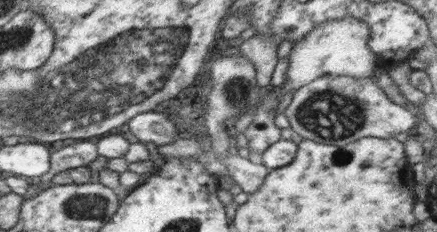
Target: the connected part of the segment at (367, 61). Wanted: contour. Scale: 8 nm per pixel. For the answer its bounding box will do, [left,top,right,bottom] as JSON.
[279,16,377,99]

